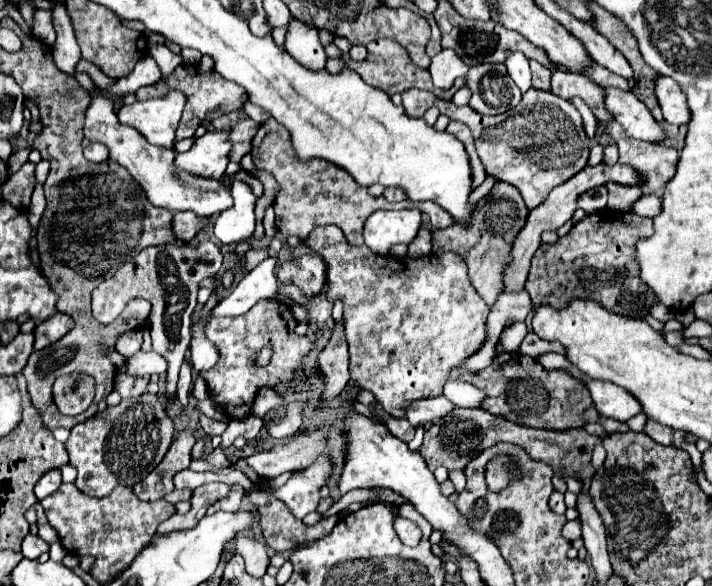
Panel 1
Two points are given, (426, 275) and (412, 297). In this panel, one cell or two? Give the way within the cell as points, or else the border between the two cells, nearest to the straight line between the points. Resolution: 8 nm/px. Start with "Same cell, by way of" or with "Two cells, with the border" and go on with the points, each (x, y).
Same cell, by way of (420, 285)

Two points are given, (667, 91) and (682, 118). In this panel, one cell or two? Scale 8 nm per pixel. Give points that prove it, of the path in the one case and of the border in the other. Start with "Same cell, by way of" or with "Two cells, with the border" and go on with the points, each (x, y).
Same cell, by way of (669, 108)

